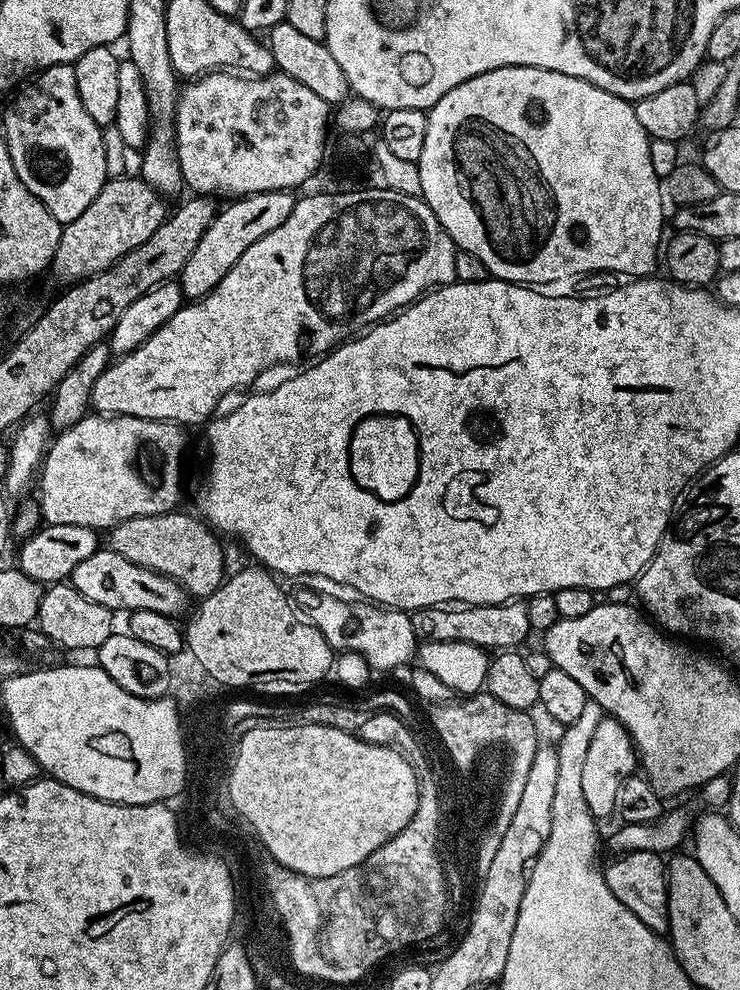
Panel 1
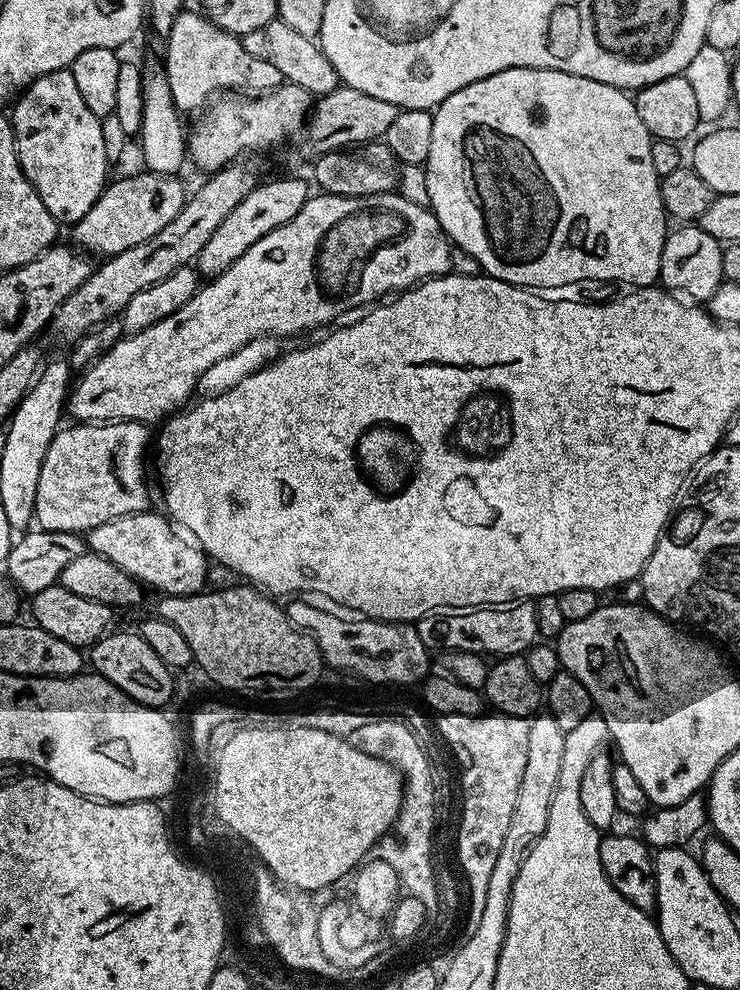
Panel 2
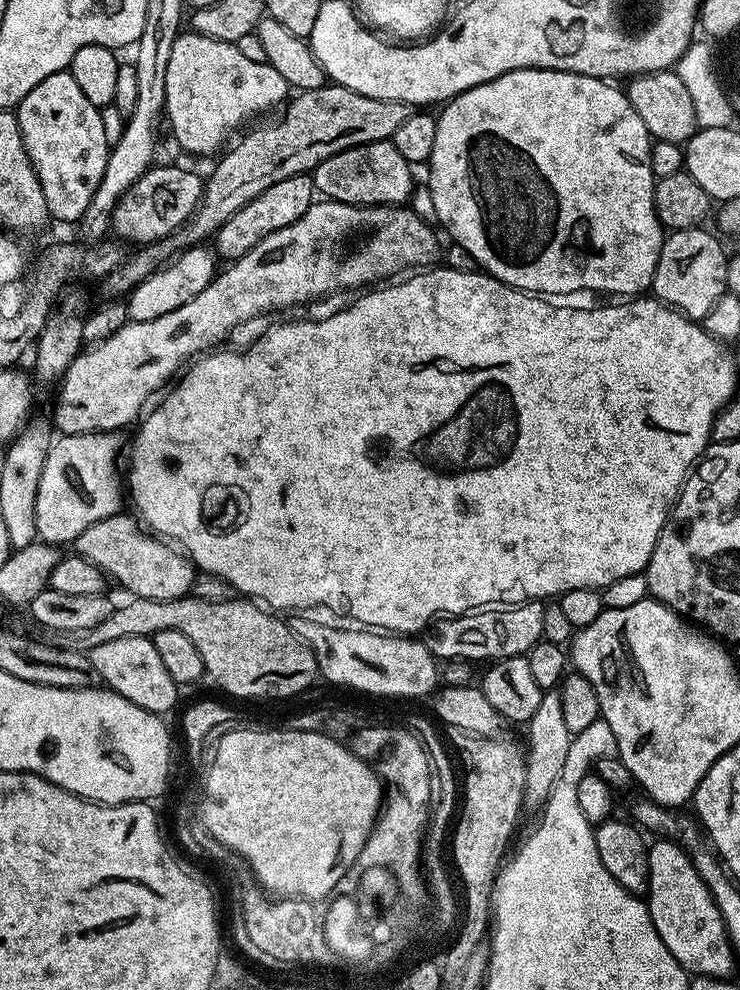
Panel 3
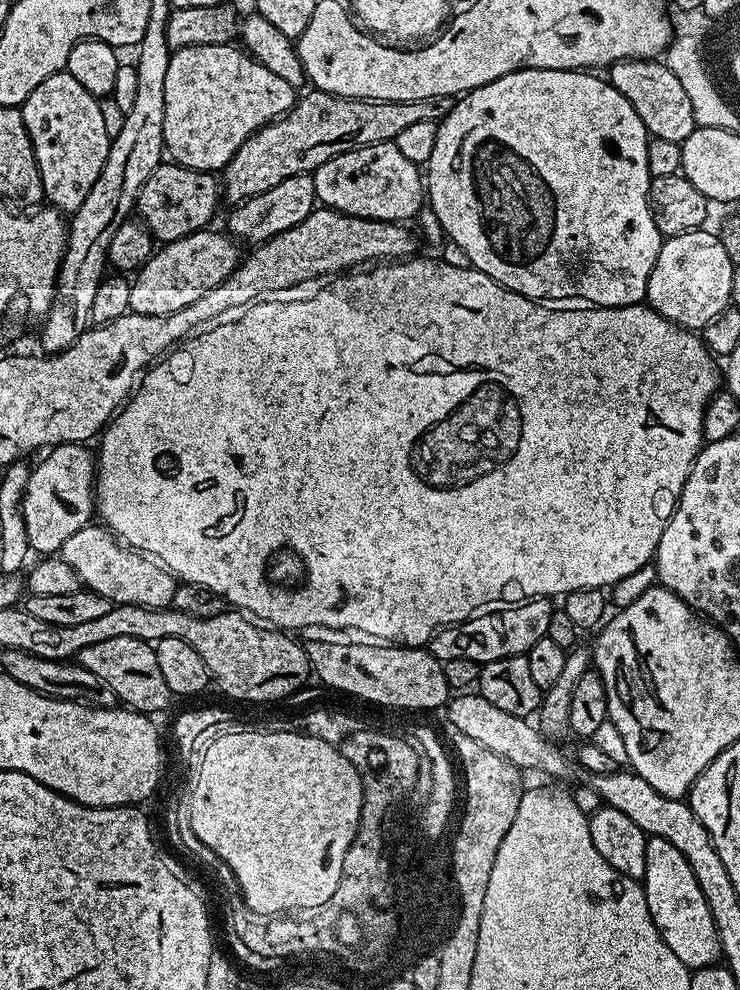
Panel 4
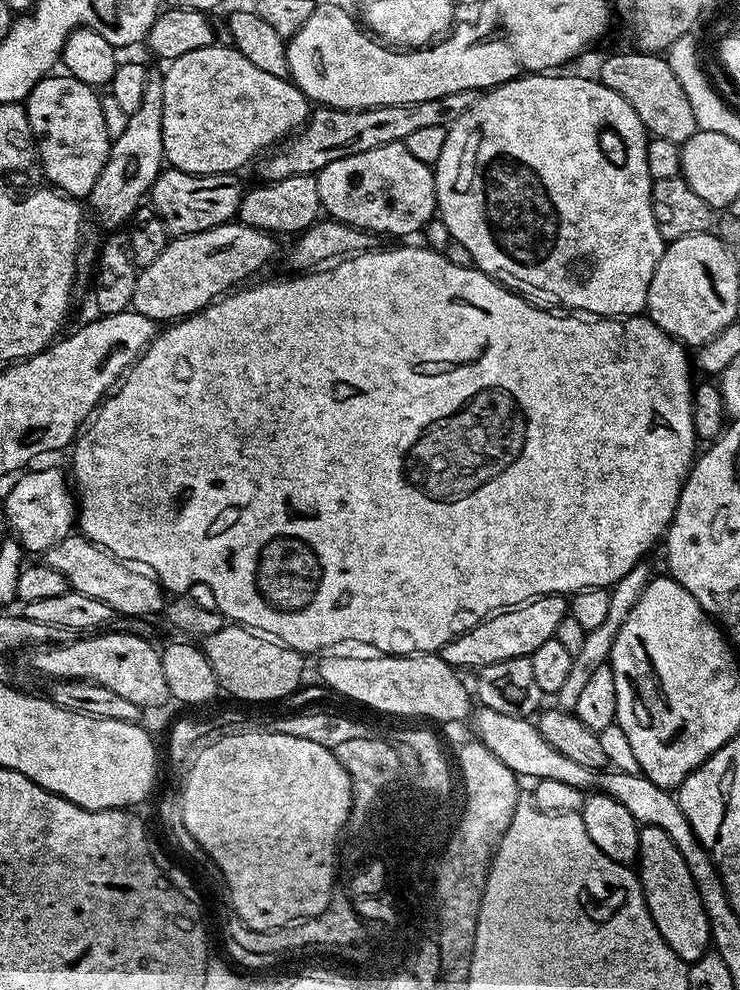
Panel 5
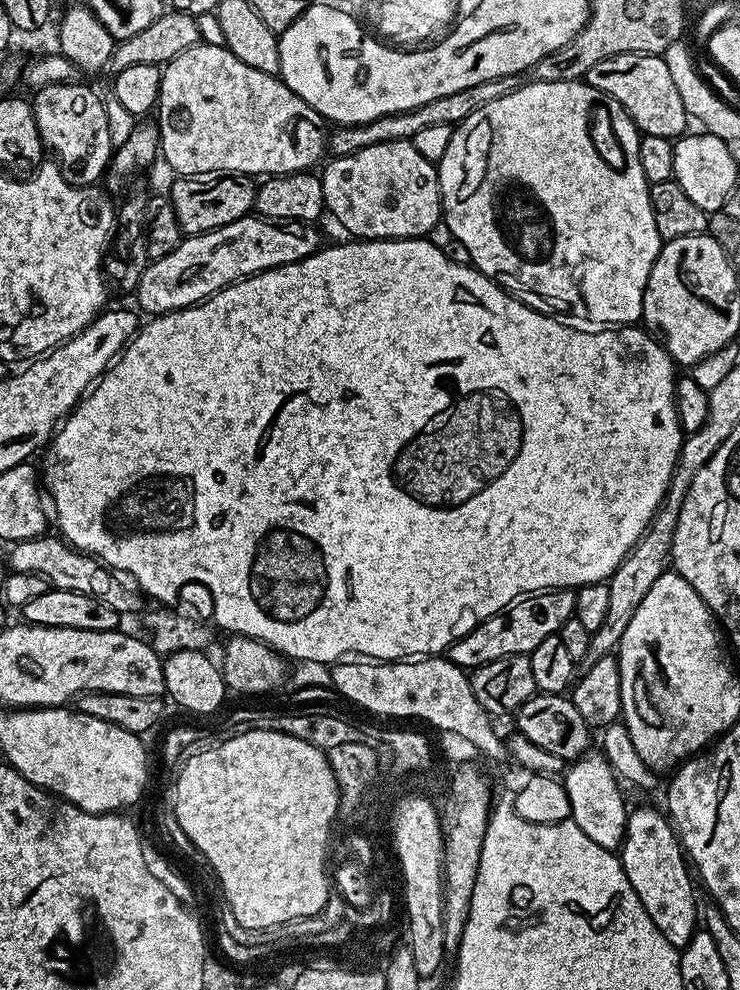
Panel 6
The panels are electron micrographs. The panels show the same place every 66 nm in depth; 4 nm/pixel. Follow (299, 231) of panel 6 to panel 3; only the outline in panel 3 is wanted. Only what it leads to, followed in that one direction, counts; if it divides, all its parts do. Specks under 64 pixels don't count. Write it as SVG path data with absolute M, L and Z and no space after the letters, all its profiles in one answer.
M208 246L187 248L174 256L166 266L157 269L142 283L133 288L126 296L128 319L134 322L150 322L154 318L162 318L162 314L170 314L170 310L178 310L178 306L186 306L190 298L198 298L206 286L218 275L217 257Z

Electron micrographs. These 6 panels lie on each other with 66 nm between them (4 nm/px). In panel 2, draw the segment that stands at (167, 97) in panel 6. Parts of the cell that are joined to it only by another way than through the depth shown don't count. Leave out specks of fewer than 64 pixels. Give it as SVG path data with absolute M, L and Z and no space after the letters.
M181 10L174 18L162 57L170 94L174 94L176 109L181 114L199 113L217 94L259 94L280 87L282 78L278 69L263 55L255 56L244 48L245 41L219 28L215 19L207 20L199 16L204 15L199 11L188 11Z

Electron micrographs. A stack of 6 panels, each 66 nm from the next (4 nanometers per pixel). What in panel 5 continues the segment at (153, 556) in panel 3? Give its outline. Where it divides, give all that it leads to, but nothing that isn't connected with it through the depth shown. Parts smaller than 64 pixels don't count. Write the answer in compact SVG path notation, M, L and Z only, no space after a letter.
M73 534L62 538L62 542L58 542L54 546L50 546L47 552L43 553L43 563L48 564L54 570L58 570L58 574L62 574L65 585L73 592L81 592L82 594L90 594L90 598L98 598L98 602L106 602L106 606L112 608L113 613L124 616L156 616L159 617L163 613L166 603L166 589L155 575L149 574L147 571L141 570L136 566L129 566L125 561L112 555L104 548L100 548L93 540L88 540L83 534Z

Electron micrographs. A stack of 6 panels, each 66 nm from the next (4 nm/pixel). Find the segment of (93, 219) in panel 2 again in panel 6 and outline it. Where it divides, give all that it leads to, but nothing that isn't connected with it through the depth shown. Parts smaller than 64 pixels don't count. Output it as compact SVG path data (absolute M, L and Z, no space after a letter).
M212 172L208 176L182 176L173 179L169 203L175 210L185 236L218 230L249 215L256 204L257 181L241 172Z

